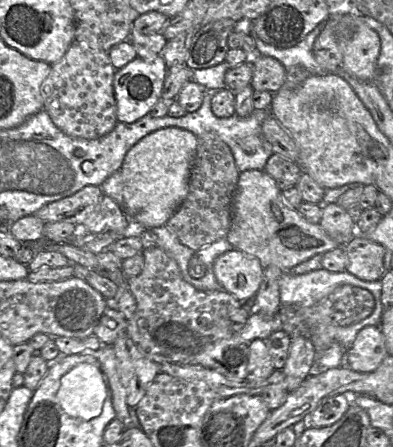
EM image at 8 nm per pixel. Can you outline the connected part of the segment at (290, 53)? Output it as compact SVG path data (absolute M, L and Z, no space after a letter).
M252 21L245 22L245 31L252 36L257 49L256 55L269 56L278 60L286 70L294 66L302 66L310 75L325 75L328 72L315 60L313 47L320 35L323 24L318 25L301 42L291 48L278 48L272 46L253 33Z

